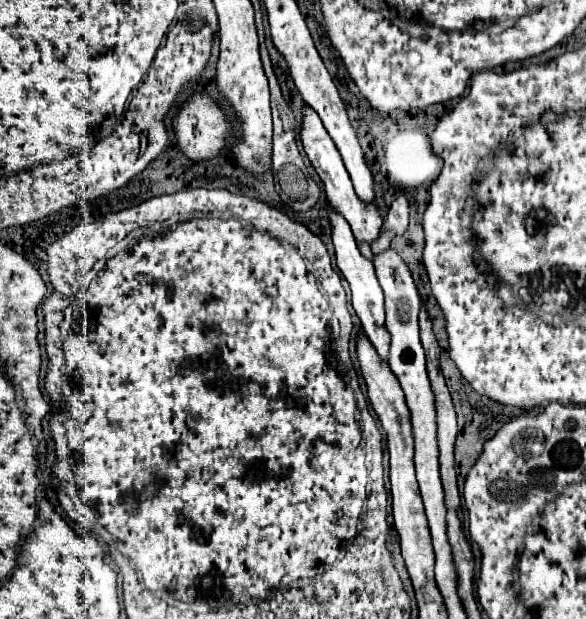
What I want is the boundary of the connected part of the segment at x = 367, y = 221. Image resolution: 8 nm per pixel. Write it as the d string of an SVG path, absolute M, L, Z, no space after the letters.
M305 105L303 107L303 123L301 123L301 141L303 141L303 149L315 169L315 173L319 175L323 187L325 187L325 193L327 193L327 201L331 207L335 207L345 219L347 223L351 225L353 229L353 235L357 241L369 241L373 243L377 239L377 233L381 231L381 225L383 225L383 219L381 215L377 215L377 207L373 203L369 205L361 205L361 201L357 201L357 195L353 193L353 185L349 181L349 173L341 161L341 155L337 153L337 147L333 145L329 133L325 131L319 115L309 107Z

